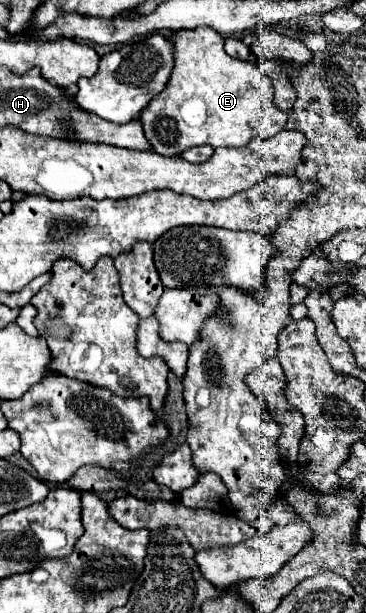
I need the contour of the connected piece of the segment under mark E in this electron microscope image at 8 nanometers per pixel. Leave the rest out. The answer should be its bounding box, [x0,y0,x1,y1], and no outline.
[140,27,286,157]

